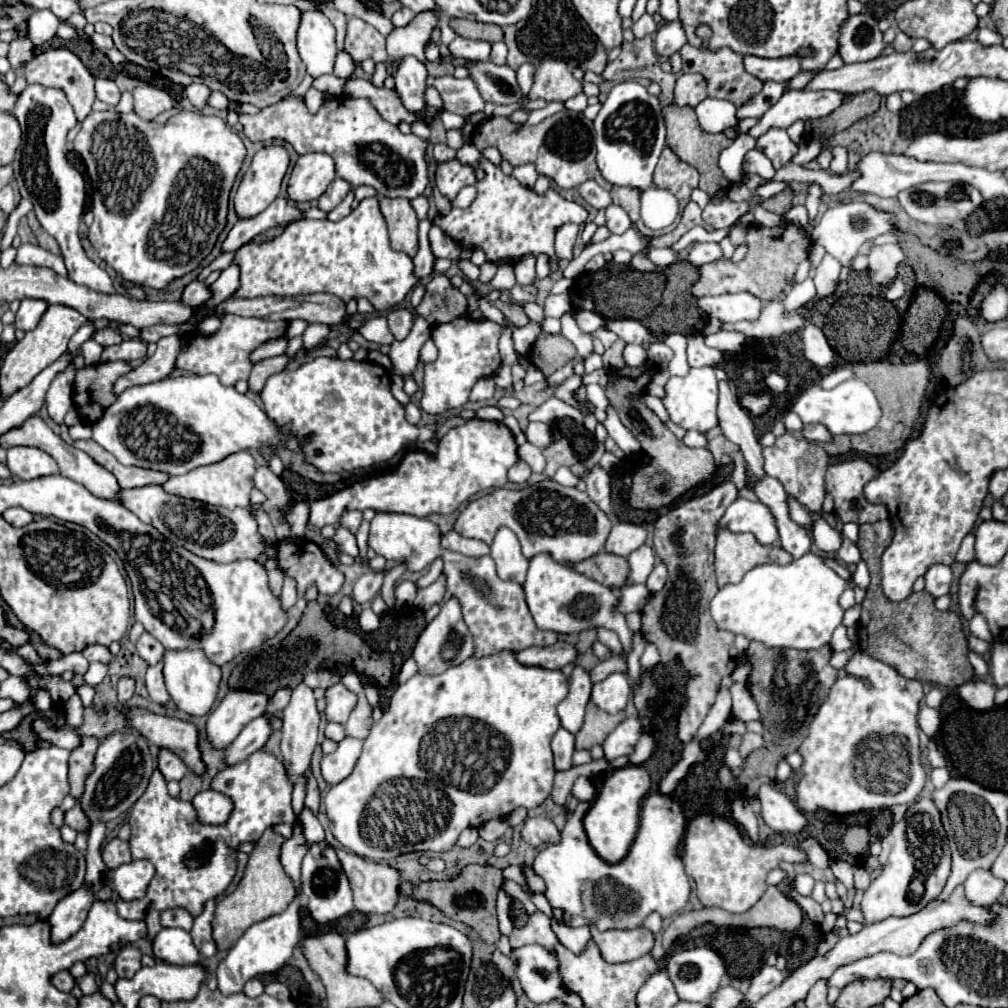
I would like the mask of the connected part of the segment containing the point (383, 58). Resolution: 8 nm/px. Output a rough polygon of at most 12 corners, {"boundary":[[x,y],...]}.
{"boundary":[[361,18],[349,20],[345,50],[357,62],[391,60],[385,38]]}

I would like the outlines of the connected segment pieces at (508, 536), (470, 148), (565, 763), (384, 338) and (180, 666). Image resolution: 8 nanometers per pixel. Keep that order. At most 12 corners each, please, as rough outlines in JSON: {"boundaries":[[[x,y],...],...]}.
{"boundaries":[[[499,528],[491,558],[503,580],[525,582],[529,560],[513,530]],[[467,142],[459,152],[461,164],[473,164],[475,172],[481,172],[481,152]],[[559,728],[551,748],[555,768],[569,770],[575,736]],[[367,316],[357,330],[365,340],[391,344],[383,316]],[[165,650],[179,710],[209,714],[221,668],[201,650]]]}

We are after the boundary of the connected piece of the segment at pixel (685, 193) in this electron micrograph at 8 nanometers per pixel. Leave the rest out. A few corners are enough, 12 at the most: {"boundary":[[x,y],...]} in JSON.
{"boundary":[[663,148],[653,184],[679,198],[681,210],[699,174]]}

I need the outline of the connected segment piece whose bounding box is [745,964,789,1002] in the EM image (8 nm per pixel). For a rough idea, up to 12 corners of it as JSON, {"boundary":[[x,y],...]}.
{"boundary":[[777,966],[753,976],[745,1002],[757,1002],[789,976]]}

